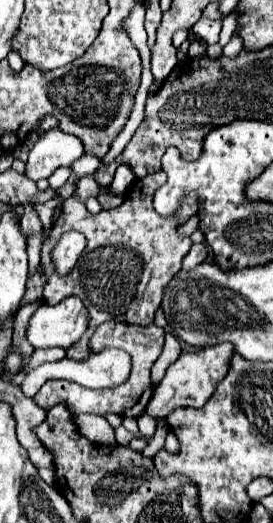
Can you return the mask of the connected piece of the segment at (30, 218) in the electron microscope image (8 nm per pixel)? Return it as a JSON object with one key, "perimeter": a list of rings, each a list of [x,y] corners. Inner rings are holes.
{"perimeter":[[[29,203],[29,205],[25,205],[25,215],[21,219],[21,233],[29,239],[29,235],[39,233],[39,231],[43,231],[43,225],[41,225],[37,213],[31,209],[31,203]]]}

